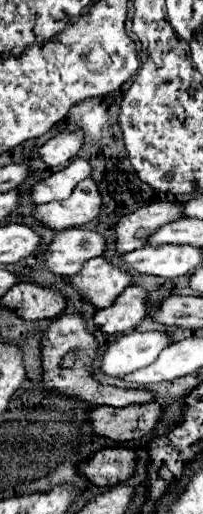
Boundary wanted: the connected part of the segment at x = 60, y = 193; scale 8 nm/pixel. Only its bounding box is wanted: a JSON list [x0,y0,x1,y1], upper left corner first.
[31,158,91,204]

